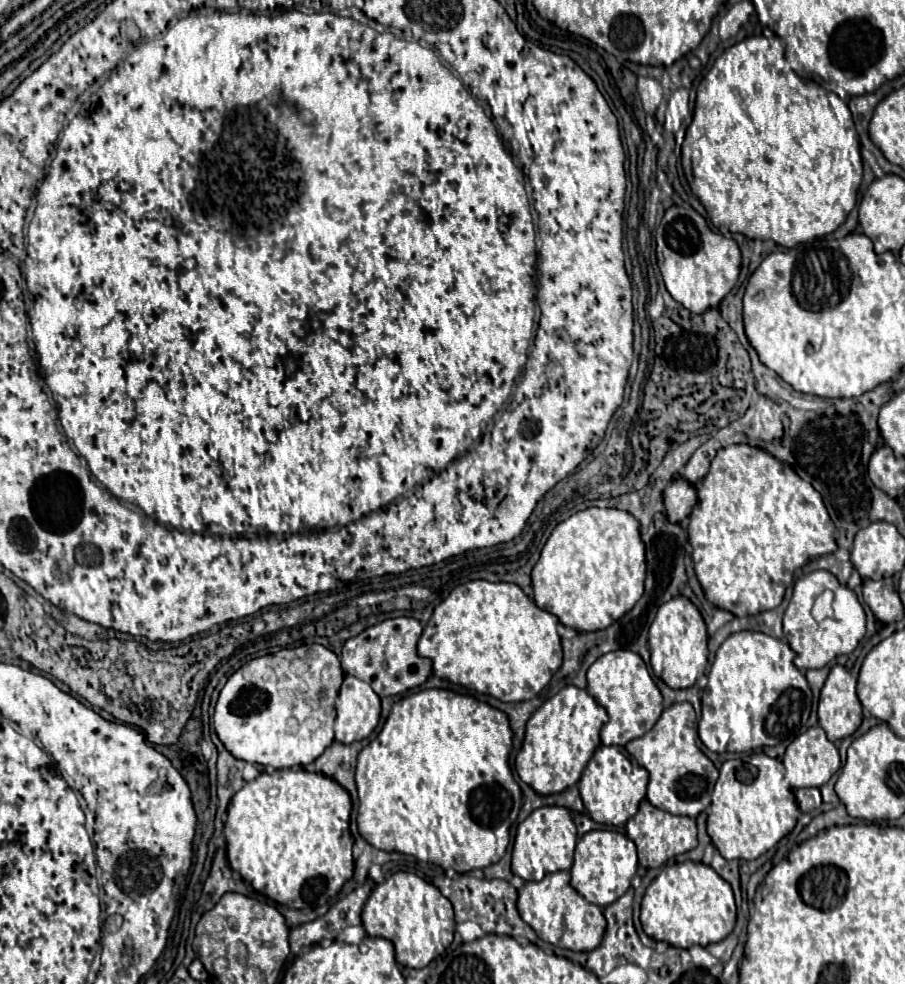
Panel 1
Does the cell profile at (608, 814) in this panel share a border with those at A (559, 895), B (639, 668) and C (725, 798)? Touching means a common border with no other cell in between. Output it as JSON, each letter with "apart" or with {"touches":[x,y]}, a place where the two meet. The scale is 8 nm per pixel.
{"A":"apart","B":{"touches":[612,745]},"C":"apart"}

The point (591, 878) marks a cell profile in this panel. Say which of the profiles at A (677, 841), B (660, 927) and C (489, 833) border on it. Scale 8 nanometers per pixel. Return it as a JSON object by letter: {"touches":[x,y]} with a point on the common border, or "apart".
{"A":{"touches":[635,847]},"B":"apart","C":"apart"}

